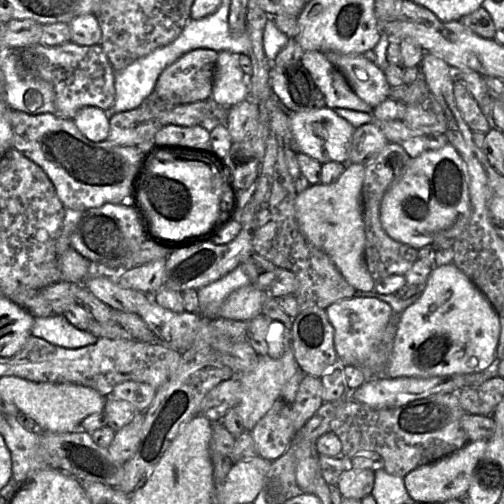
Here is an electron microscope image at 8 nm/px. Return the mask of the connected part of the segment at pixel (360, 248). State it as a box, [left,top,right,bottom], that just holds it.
[295,163,375,291]

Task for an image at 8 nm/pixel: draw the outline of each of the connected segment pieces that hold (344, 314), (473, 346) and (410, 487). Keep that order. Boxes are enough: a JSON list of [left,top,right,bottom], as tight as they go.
[[325,297,394,366],[387,262,499,378],[403,439,487,503]]

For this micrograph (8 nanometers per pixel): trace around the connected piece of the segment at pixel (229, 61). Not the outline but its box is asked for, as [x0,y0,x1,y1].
[211,52,249,108]

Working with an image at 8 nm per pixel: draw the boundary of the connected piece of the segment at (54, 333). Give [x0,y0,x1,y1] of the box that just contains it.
[31,314,98,349]

